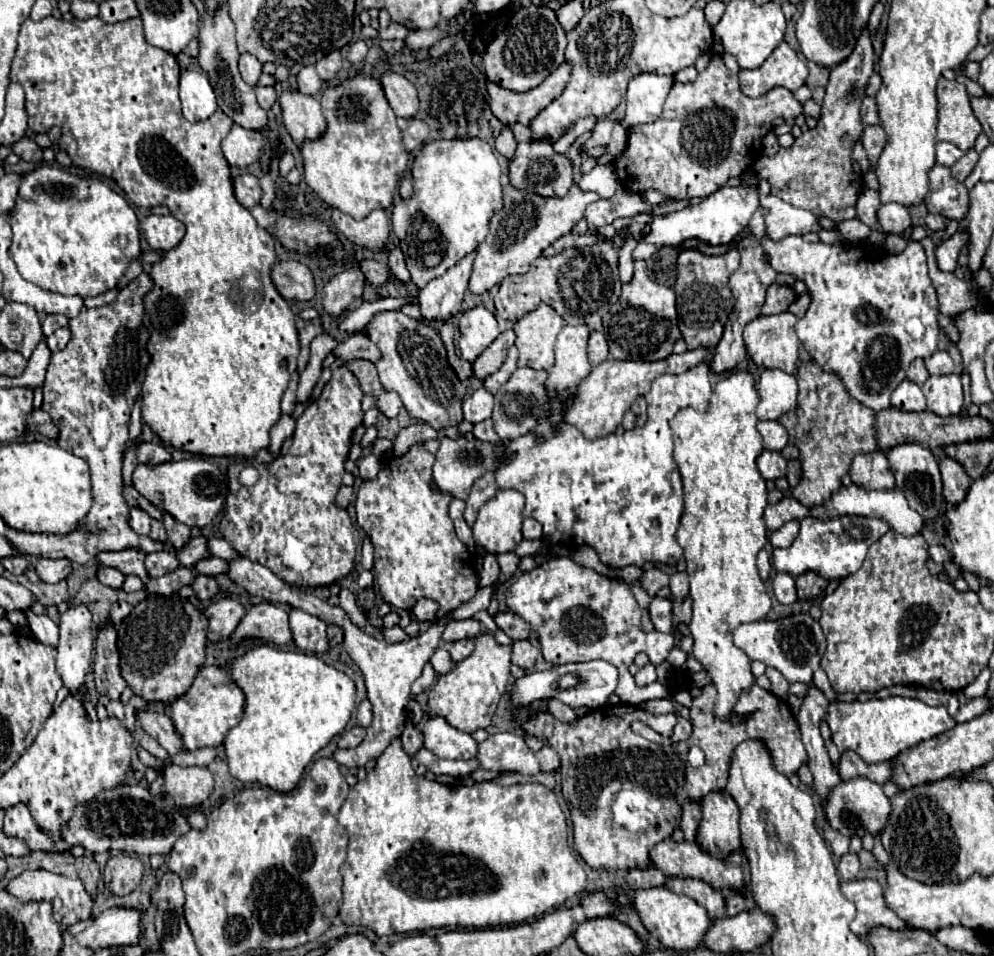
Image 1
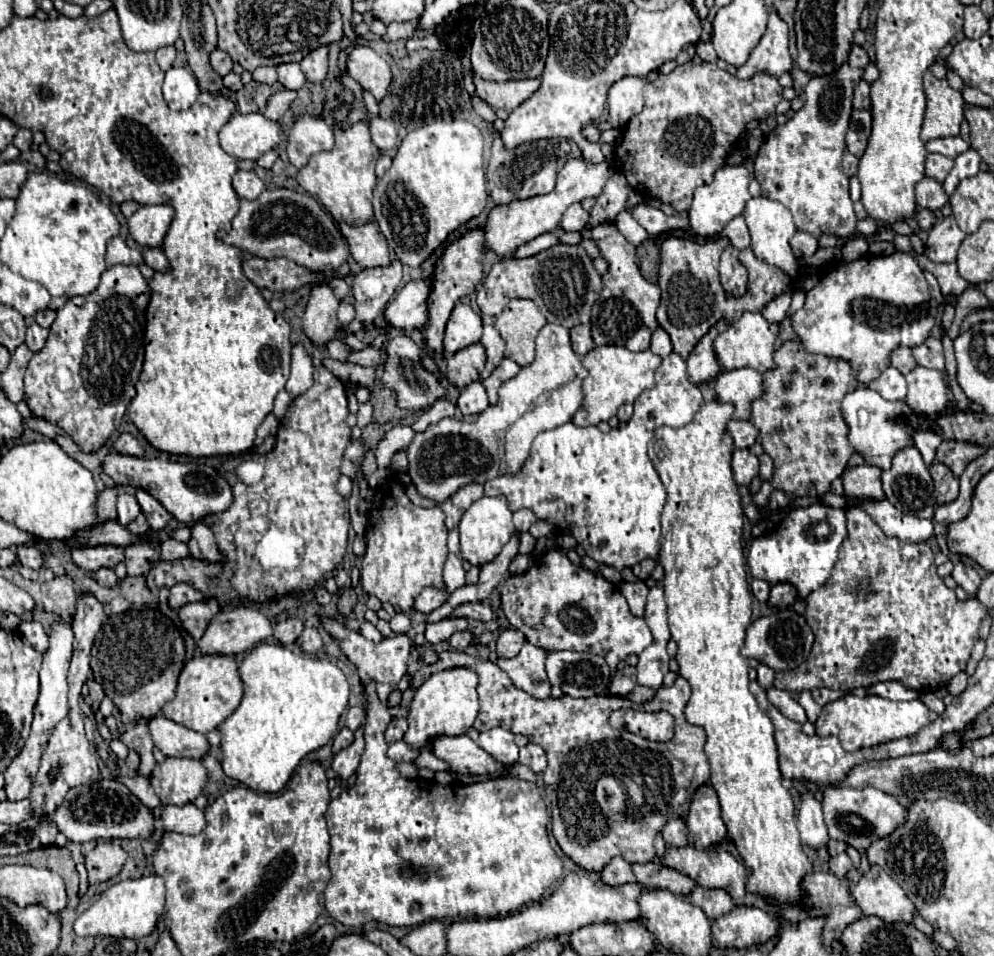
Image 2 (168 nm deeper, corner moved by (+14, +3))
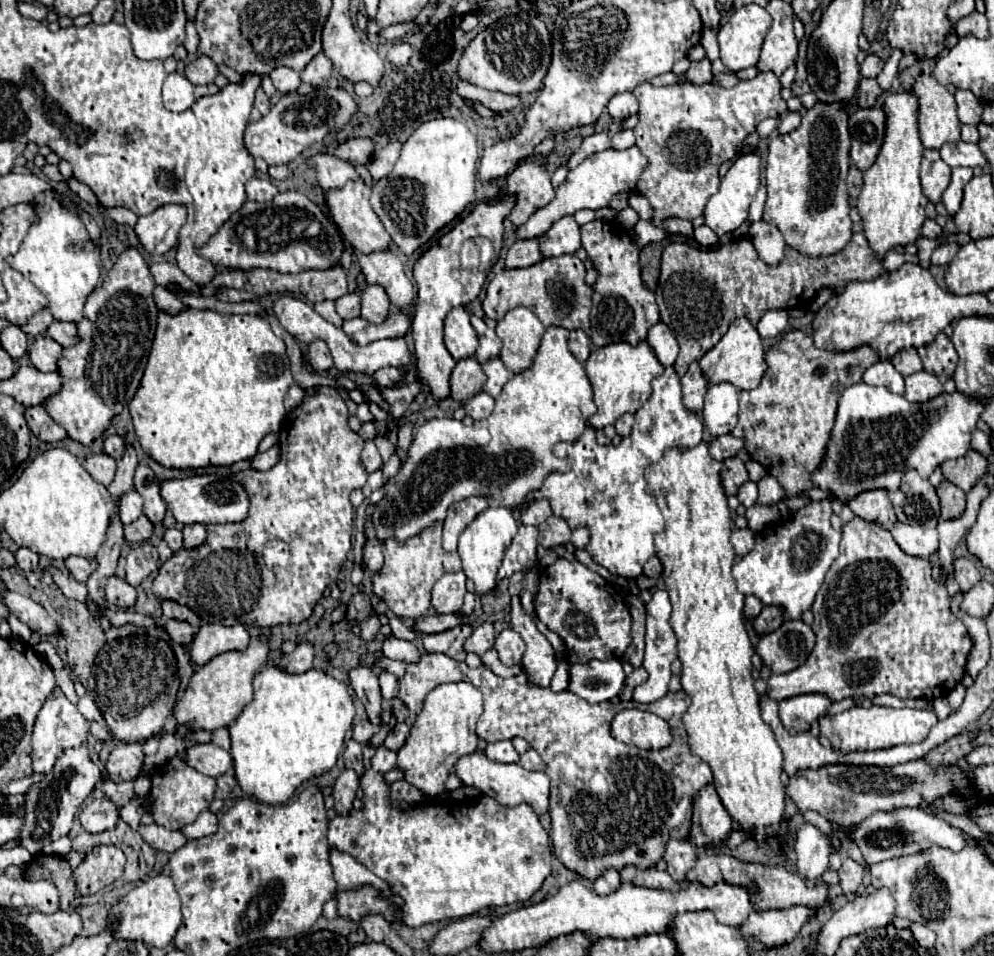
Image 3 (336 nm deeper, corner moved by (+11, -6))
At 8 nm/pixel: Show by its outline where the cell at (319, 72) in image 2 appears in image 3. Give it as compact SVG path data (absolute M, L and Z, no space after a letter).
M325 53L315 55L309 61L309 65L301 71L301 81L313 87L325 87L329 77L331 77L331 59L325 57Z

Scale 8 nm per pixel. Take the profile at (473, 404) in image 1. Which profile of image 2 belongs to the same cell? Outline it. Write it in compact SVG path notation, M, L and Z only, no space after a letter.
M472 382L464 388L464 392L458 398L458 408L462 414L480 414L488 408L488 394L480 382Z

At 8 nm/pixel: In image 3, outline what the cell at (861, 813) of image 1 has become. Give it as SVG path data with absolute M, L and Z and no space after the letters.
M895 809L895 811L875 811L873 815L869 815L867 819L863 819L861 823L857 823L851 831L851 841L859 845L863 859L873 865L891 857L901 857L901 855L913 855L917 851L923 851L925 847L931 845L941 845L941 847L949 847L951 851L961 851L967 843L973 843L971 837L967 833L963 833L957 827L951 827L949 823L945 823L943 819L931 817L927 815L923 809Z

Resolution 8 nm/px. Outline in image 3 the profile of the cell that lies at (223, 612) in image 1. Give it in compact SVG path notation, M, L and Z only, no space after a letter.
M171 619L165 623L165 629L167 633L171 635L173 641L181 643L181 645L191 645L193 637L195 637L195 627L185 623L185 621L177 621L177 619Z

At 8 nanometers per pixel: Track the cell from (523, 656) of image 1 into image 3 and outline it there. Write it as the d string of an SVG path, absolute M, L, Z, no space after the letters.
M505 629L495 639L495 649L503 665L517 665L525 653L525 643L513 629Z

